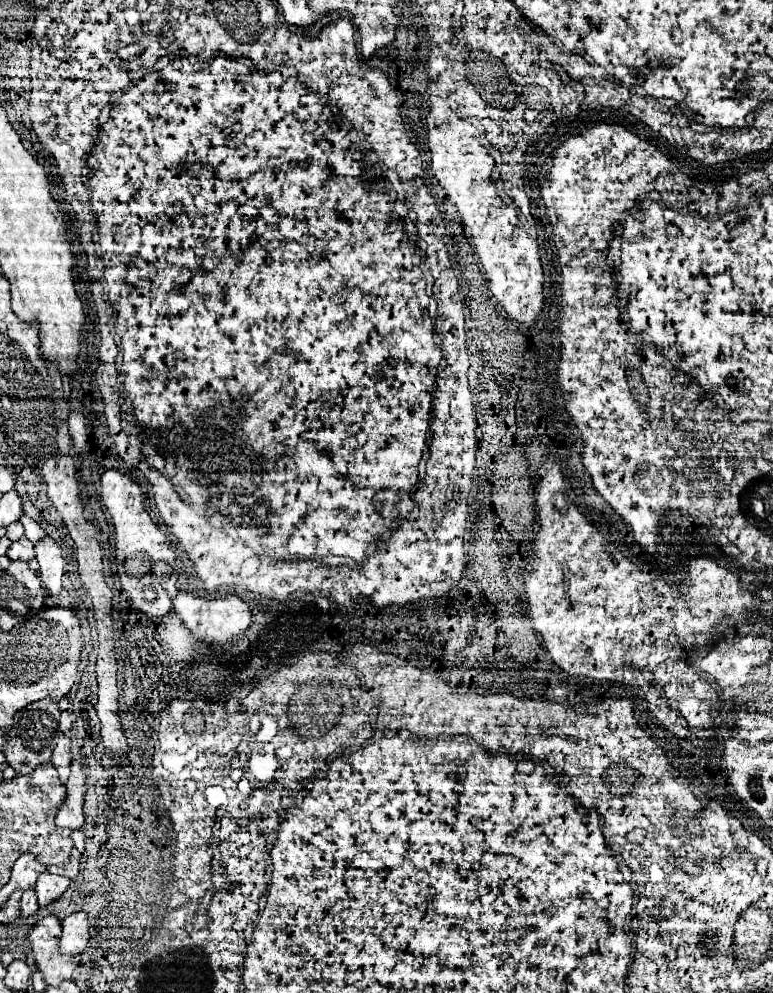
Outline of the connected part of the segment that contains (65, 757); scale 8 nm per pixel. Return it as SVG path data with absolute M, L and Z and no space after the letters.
M60 735L50 761L52 761L52 765L58 771L60 783L66 783L66 779L70 775L70 761L72 761L72 757L70 757L70 739L66 739L64 735Z

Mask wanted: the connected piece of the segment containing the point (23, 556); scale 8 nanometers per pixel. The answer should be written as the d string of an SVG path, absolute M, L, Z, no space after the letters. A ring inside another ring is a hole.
M22 537L22 539L18 539L18 541L12 541L12 545L8 547L8 553L6 553L12 561L30 561L30 559L34 559L34 545L26 539L26 537Z

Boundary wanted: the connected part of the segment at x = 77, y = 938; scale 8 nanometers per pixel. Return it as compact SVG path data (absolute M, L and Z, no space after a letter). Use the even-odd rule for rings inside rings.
M72 913L62 921L60 935L60 953L62 955L80 955L90 941L90 923L86 913Z

